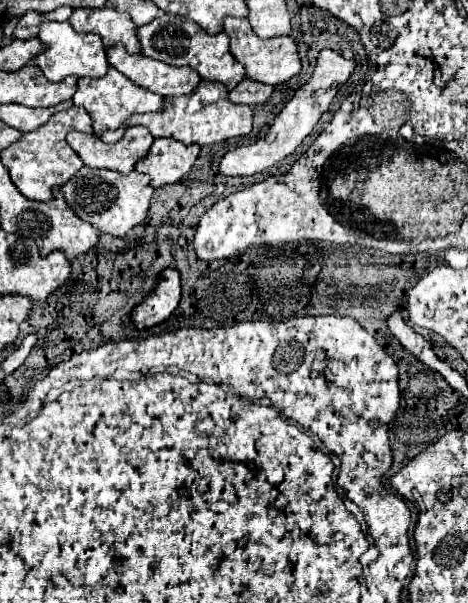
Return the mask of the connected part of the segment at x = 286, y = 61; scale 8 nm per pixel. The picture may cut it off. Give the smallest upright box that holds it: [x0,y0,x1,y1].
[224,18,302,86]

